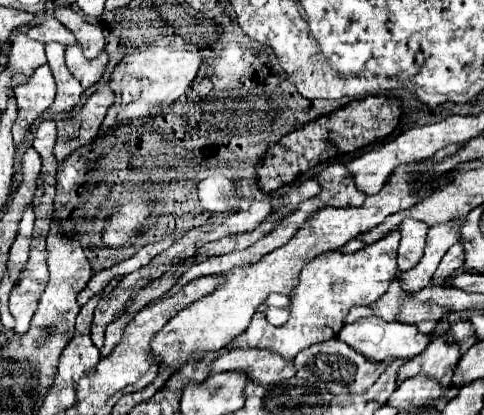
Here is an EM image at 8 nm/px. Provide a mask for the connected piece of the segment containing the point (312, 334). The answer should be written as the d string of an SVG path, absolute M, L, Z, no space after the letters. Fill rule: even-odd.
M394 230L386 238L354 252L354 254L342 254L342 252L326 252L310 260L302 272L300 282L296 284L292 296L292 310L290 318L284 326L272 326L266 320L264 312L256 312L246 332L236 336L226 348L260 348L270 350L274 354L282 354L284 360L294 360L298 352L302 352L306 346L312 346L316 342L326 342L336 338L340 328L346 322L348 310L354 304L374 304L390 286L390 280L394 278L396 268L396 250L398 250L398 238L400 232Z

